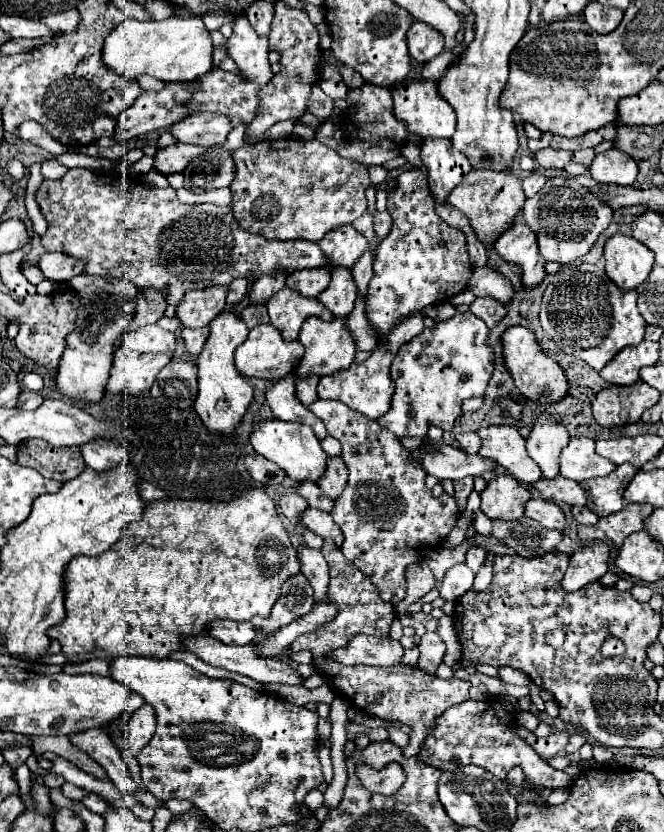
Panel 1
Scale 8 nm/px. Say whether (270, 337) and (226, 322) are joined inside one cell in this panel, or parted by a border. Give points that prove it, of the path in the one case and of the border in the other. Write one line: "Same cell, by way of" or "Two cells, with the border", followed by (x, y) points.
Two cells, with the border (248, 379), (238, 372), (234, 362), (234, 354), (236, 348), (248, 337), (249, 329)

